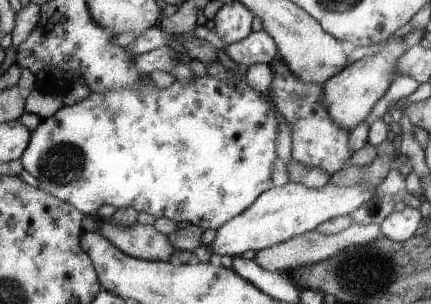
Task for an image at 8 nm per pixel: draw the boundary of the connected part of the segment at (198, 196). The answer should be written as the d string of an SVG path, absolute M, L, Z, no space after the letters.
M238 66L238 70L232 70L234 78L229 81L206 74L198 76L193 74L188 80L176 79L169 88L157 87L152 81L146 82L136 90L118 89L105 95L90 93L88 98L70 106L64 105L50 118L42 119L42 122L33 131L31 145L26 154L21 158L27 170L38 180L39 189L51 194L64 202L72 203L85 215L95 215L95 211L104 204L110 204L118 209L126 207L135 208L160 218L165 216L174 222L191 222L204 230L207 228L220 228L237 214L243 213L248 206L268 188L272 188L272 161L276 158L276 132L278 132L278 120L272 114L270 106L262 94L256 92L246 83L247 67Z

